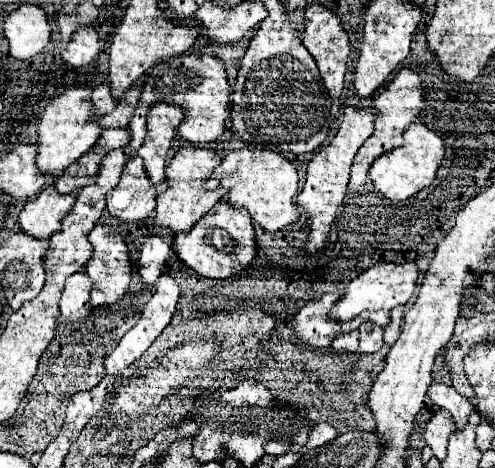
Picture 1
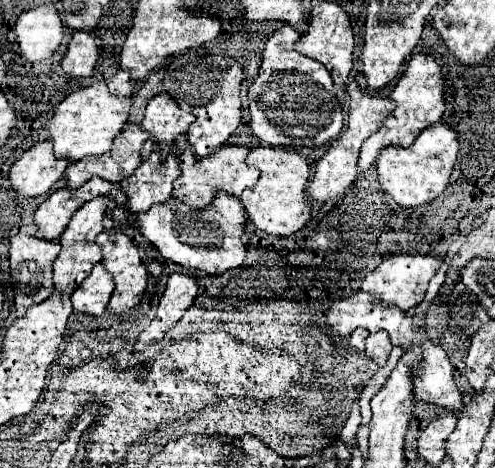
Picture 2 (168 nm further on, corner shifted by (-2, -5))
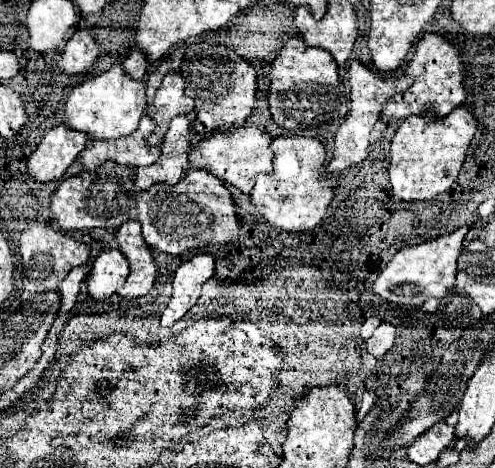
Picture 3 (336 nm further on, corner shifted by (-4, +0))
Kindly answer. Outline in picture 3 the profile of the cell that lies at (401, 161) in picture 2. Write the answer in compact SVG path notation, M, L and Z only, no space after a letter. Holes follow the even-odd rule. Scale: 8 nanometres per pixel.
M459 106L449 116L435 118L433 112L423 116L409 116L399 124L391 144L389 178L393 192L401 200L431 200L453 186L465 162L467 148L477 130L475 114Z

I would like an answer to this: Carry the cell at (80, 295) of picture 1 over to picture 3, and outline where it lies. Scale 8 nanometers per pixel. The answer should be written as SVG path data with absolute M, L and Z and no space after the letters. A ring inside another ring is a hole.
M117 248L101 250L93 264L91 272L87 274L89 296L95 300L105 300L115 294L129 276L129 262Z

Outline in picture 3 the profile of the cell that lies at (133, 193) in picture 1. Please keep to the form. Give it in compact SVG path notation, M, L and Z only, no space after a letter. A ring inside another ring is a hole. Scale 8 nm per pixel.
M177 116L171 120L169 132L163 138L163 154L151 166L137 168L135 188L147 190L153 184L177 184L187 166L187 154L191 150L191 120L193 116Z

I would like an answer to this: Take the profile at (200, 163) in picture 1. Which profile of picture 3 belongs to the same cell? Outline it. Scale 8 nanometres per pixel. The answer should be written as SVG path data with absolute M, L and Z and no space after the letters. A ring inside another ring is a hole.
M241 126L241 128L223 128L215 136L203 138L197 146L189 152L189 170L205 168L217 178L227 178L233 186L239 186L241 192L251 192L255 184L257 174L269 174L273 170L271 158L273 152L269 150L273 136L265 130L259 130L255 126Z

